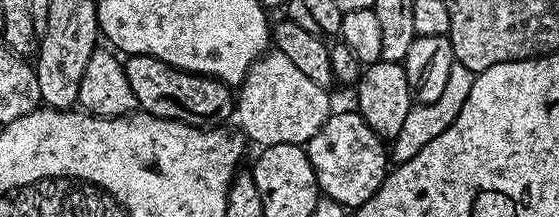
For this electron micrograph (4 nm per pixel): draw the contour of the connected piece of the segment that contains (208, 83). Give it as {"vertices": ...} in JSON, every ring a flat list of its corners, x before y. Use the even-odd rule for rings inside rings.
{"vertices":[[130,54,123,61,125,79,133,87,139,109,155,117,168,117,174,121,184,121,190,125,223,127,236,116,237,97,232,86,218,81,216,77,203,77,199,73,187,73,173,67,153,55]]}

